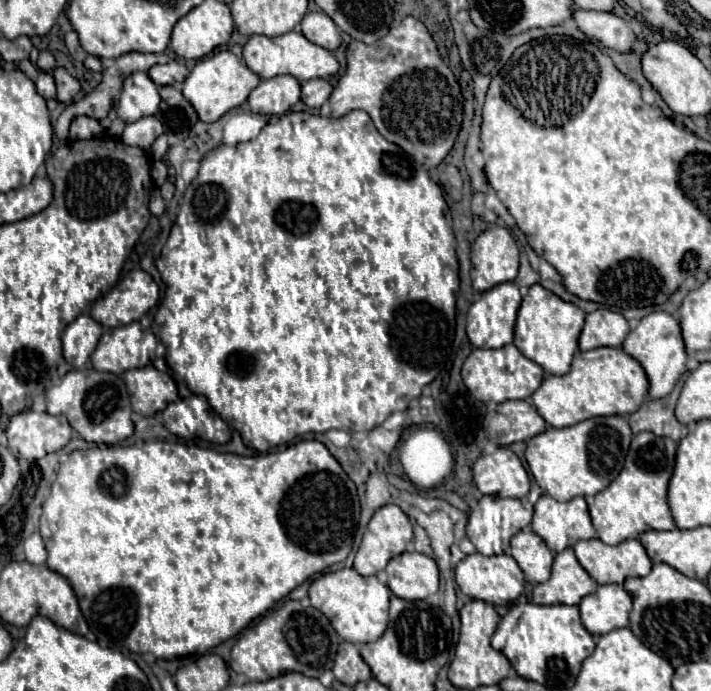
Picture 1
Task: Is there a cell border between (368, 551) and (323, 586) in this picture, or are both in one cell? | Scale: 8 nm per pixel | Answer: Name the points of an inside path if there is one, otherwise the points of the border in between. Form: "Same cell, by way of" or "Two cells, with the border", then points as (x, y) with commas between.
Two cells, with the border (353, 568), (364, 577), (380, 575)

